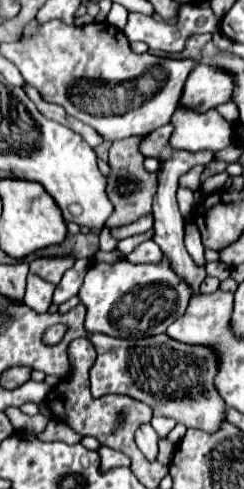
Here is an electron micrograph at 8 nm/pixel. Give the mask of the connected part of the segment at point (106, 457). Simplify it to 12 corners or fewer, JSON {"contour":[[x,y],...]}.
{"contour":[[100,447],[102,471],[130,467],[130,457],[110,447]]}

